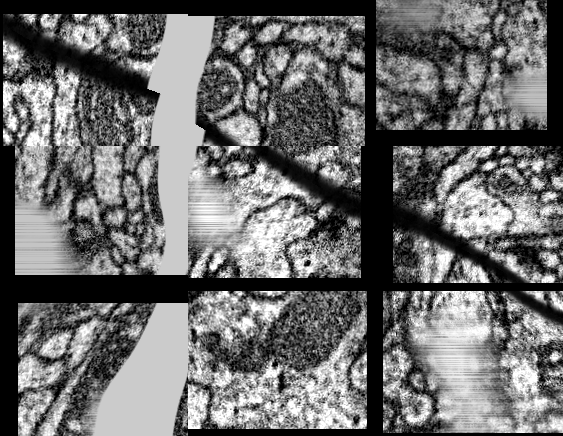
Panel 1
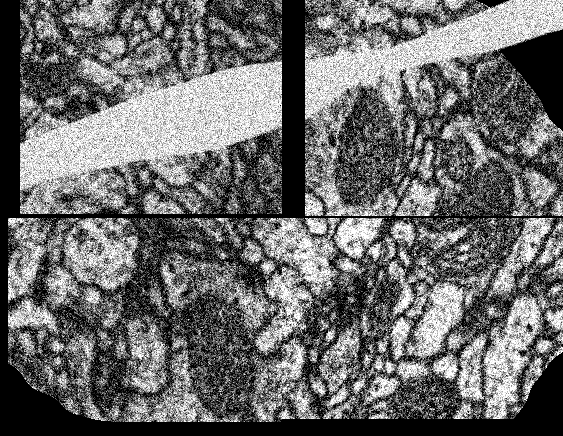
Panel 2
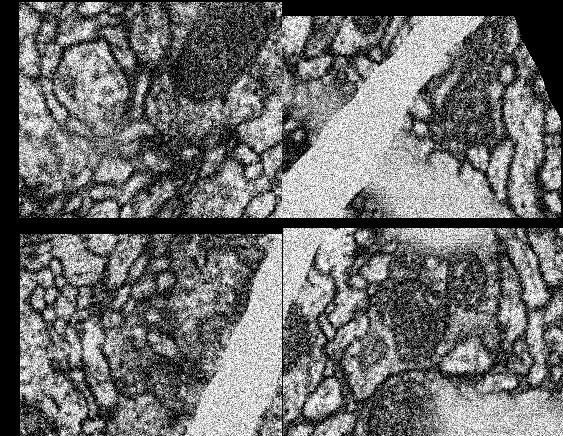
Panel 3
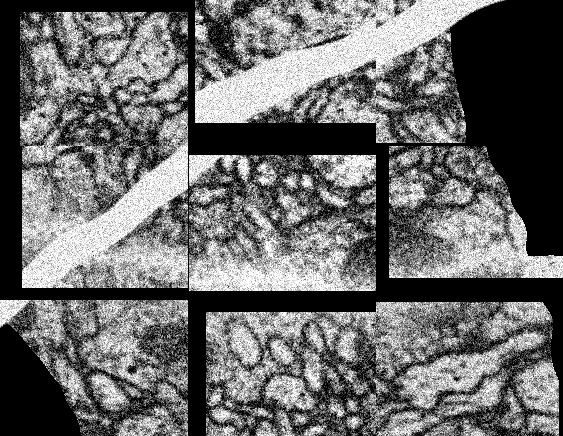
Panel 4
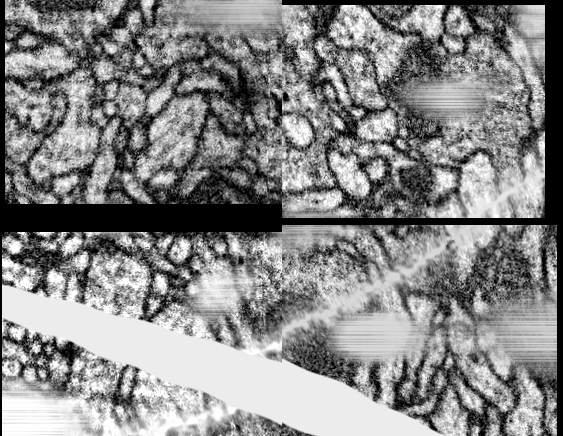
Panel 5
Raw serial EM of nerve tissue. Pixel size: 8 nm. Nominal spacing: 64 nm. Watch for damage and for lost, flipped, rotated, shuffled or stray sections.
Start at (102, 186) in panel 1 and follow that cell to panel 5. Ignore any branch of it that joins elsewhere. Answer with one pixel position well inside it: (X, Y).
(476, 175)

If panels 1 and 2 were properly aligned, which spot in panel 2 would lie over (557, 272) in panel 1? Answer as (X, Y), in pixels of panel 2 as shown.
(40, 113)

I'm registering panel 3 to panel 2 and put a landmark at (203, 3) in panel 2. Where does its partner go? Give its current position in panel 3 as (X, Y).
(102, 334)

